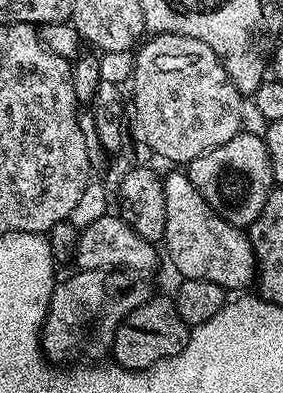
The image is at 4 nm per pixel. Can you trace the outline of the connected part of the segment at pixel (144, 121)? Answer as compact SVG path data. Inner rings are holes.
M154 34L141 46L141 51L137 50L134 60L133 75L131 79L131 87L133 86L133 102L131 98L131 110L137 113L137 126L141 129L144 145L148 146L154 155L157 154L167 161L173 162L169 164L188 164L191 160L195 160L199 156L203 156L211 148L215 148L219 144L223 144L227 140L231 140L231 136L242 133L240 122L240 106L243 96L235 88L235 84L231 84L231 80L227 76L227 72L221 66L219 56L215 56L215 52L211 52L211 48L207 48L207 44L203 44L203 40L191 40L191 36L179 36L178 34Z

